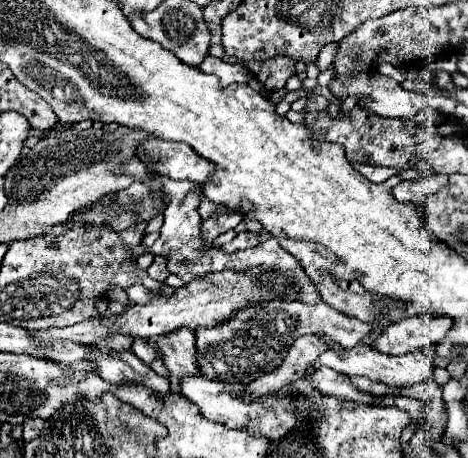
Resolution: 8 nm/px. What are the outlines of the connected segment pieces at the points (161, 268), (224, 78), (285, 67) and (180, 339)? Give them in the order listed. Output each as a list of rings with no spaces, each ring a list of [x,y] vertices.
[[[155,255],[155,261],[153,261],[153,265],[147,269],[147,273],[149,273],[149,277],[153,277],[153,279],[157,279],[157,281],[165,281],[167,279],[167,275],[169,275],[169,271],[167,271],[167,261],[163,259],[163,257],[159,257],[159,255]]]
[[[207,55],[207,59],[199,65],[203,73],[211,73],[219,77],[221,85],[231,85],[231,83],[247,83],[249,81],[249,71],[241,63],[227,63],[223,59]]]
[[[273,57],[265,61],[249,61],[249,71],[263,83],[267,93],[279,91],[285,87],[285,81],[295,75],[295,59],[287,57]]]
[[[189,329],[173,331],[173,335],[163,335],[155,339],[163,353],[163,363],[171,371],[171,393],[181,393],[181,379],[201,375],[195,349],[195,333]]]

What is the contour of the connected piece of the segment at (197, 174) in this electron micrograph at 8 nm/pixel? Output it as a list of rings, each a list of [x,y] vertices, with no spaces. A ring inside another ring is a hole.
[[[147,139],[144,146],[147,151],[155,151],[155,169],[175,181],[189,179],[203,183],[215,171],[215,167],[209,165],[207,159],[201,159],[191,147],[185,147],[185,143]]]

